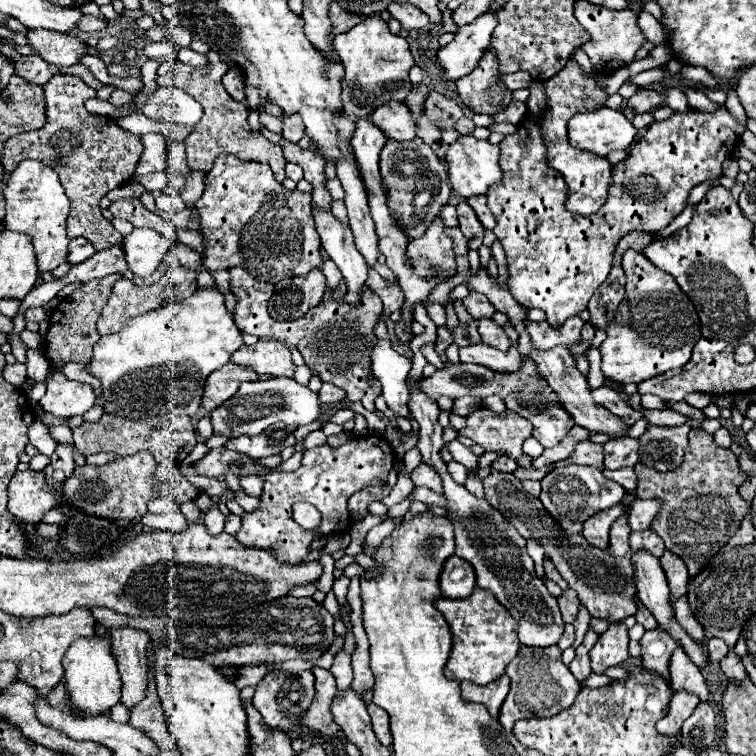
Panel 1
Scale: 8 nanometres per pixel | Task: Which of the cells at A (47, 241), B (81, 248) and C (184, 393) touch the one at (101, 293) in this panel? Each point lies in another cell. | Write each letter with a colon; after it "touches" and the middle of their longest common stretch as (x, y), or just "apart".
A: apart
B: apart
C: touches (92, 351)

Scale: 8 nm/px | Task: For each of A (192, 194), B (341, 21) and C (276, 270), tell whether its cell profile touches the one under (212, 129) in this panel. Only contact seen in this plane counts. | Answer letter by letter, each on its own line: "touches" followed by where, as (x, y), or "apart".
A: touches (199, 170)
B: apart
C: touches (247, 160)

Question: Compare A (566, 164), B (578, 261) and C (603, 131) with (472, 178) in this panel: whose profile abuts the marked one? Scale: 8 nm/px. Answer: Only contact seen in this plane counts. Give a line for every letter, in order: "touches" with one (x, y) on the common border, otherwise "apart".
A: apart
B: touches (499, 167)
C: apart

